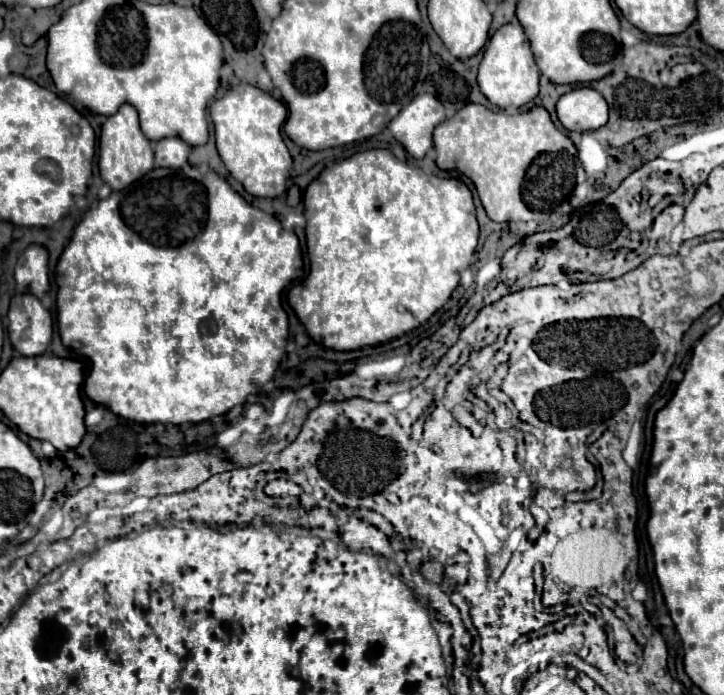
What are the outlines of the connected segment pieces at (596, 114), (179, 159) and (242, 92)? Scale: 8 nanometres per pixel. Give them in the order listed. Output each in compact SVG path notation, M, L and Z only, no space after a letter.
M576 88L556 102L556 114L566 130L588 132L608 122L608 104L594 88Z
M164 138L154 144L154 160L156 166L162 168L182 168L188 162L190 146L180 142L180 138Z
M236 84L224 98L210 104L210 118L214 122L218 154L244 190L260 198L276 198L284 194L292 168L292 156L280 134L286 120L284 104L252 84Z

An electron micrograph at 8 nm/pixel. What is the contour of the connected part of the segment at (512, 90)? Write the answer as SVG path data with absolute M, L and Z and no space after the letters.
M518 22L504 24L498 28L486 44L484 58L478 68L478 86L482 94L490 100L490 104L506 110L506 108L520 108L532 102L538 96L538 66L534 62L530 42Z

